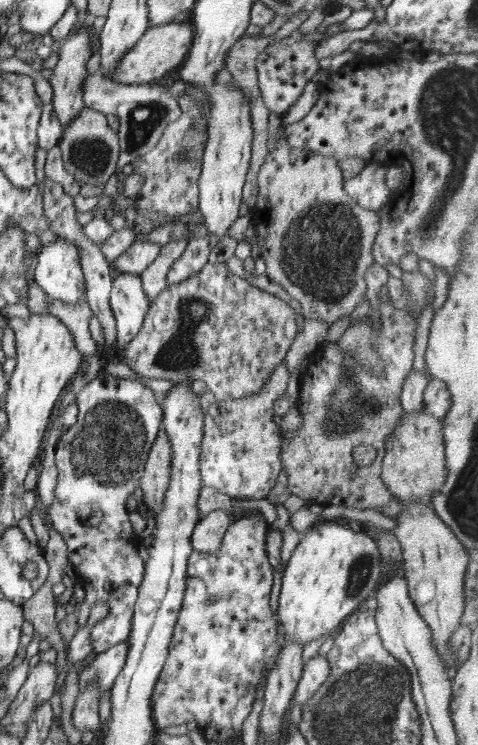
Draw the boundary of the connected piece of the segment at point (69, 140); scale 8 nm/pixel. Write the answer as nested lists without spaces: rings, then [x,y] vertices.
[[[84,106],[80,114],[66,126],[60,141],[61,157],[66,170],[80,184],[104,186],[115,177],[116,162],[118,162],[120,147],[117,133],[108,125],[106,115],[98,110]]]

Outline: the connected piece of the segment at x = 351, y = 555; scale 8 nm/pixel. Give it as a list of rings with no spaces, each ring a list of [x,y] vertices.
[[[327,520],[316,523],[304,533],[283,572],[276,618],[281,620],[286,642],[298,641],[304,646],[321,636],[335,635],[346,617],[357,611],[360,602],[365,602],[375,593],[382,581],[382,572],[380,550],[369,531],[356,532]]]

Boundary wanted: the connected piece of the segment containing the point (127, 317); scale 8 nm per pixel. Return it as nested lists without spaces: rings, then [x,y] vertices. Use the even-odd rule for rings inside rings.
[[[113,274],[109,303],[115,318],[118,347],[125,347],[142,328],[150,310],[141,278],[132,274]]]

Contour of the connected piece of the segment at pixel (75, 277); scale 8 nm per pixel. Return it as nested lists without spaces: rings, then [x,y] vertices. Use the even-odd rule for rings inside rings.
[[[58,237],[56,242],[41,248],[34,262],[34,282],[42,288],[48,299],[76,306],[78,300],[85,298],[85,277],[79,264],[79,254],[69,241]]]

